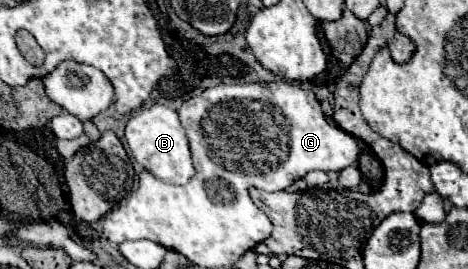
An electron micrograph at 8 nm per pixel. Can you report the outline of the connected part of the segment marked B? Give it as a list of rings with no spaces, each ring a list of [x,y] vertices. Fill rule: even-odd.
[[[153,104],[151,108],[139,110],[125,124],[125,138],[127,138],[129,150],[135,156],[135,160],[145,170],[149,170],[153,176],[161,178],[163,182],[185,184],[195,174],[193,164],[191,164],[191,152],[189,152],[187,136],[185,136],[185,130],[183,130],[175,110],[171,110],[163,104]]]

